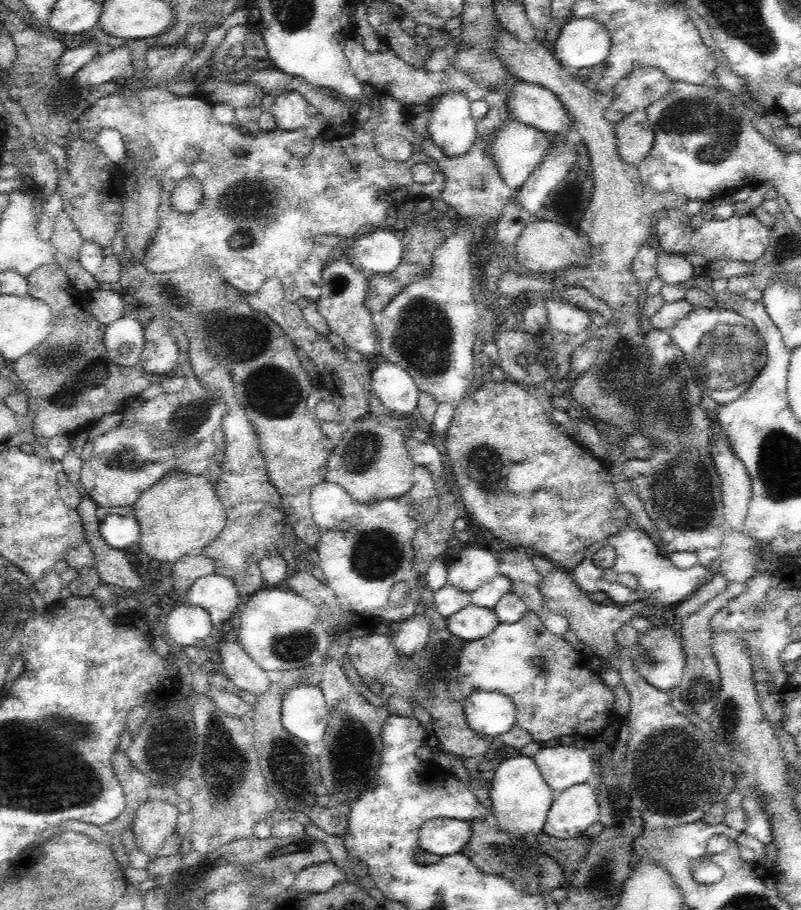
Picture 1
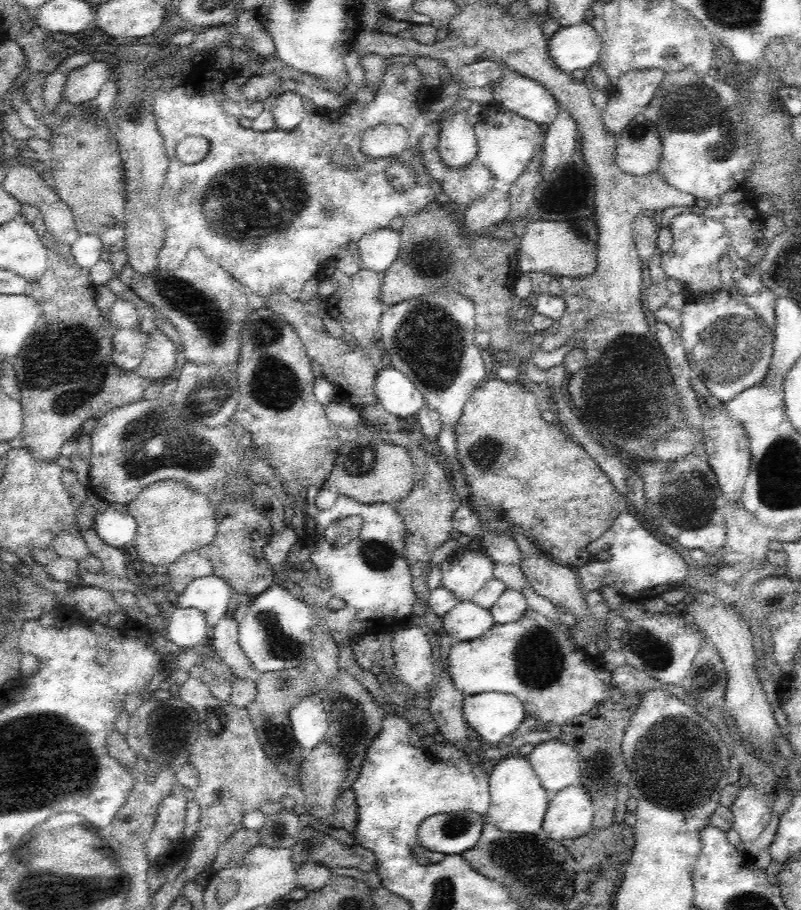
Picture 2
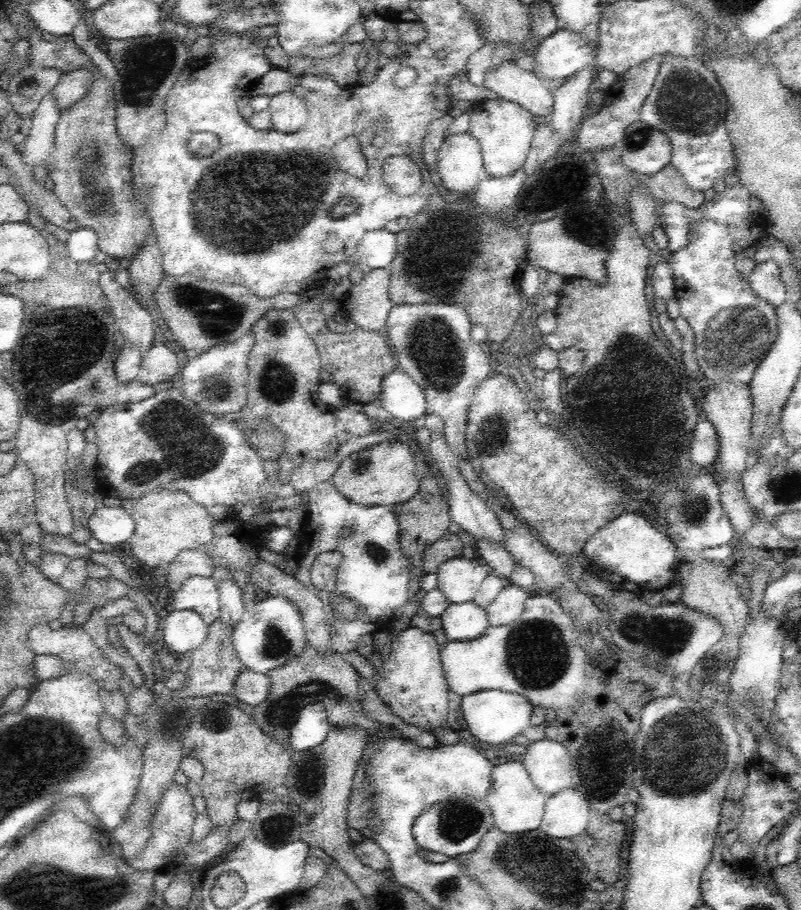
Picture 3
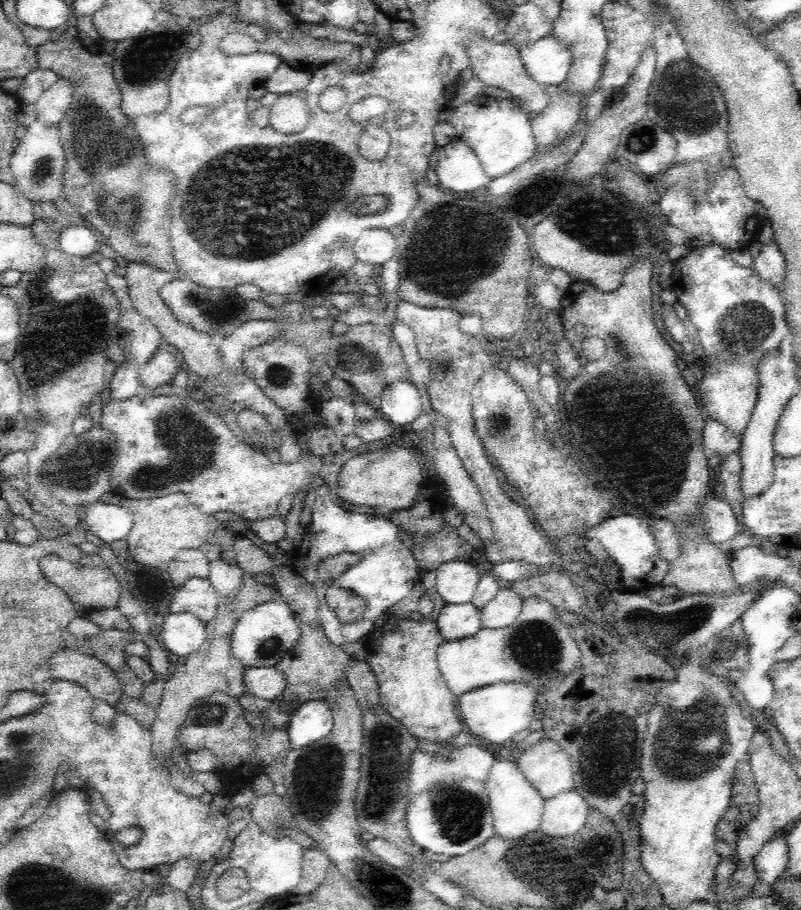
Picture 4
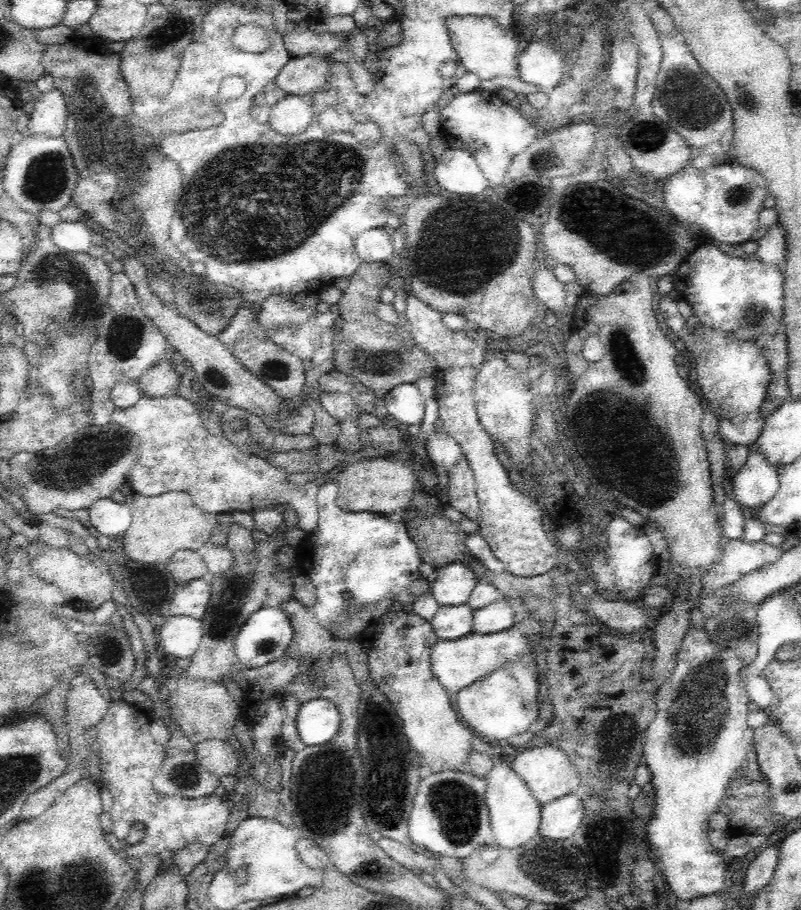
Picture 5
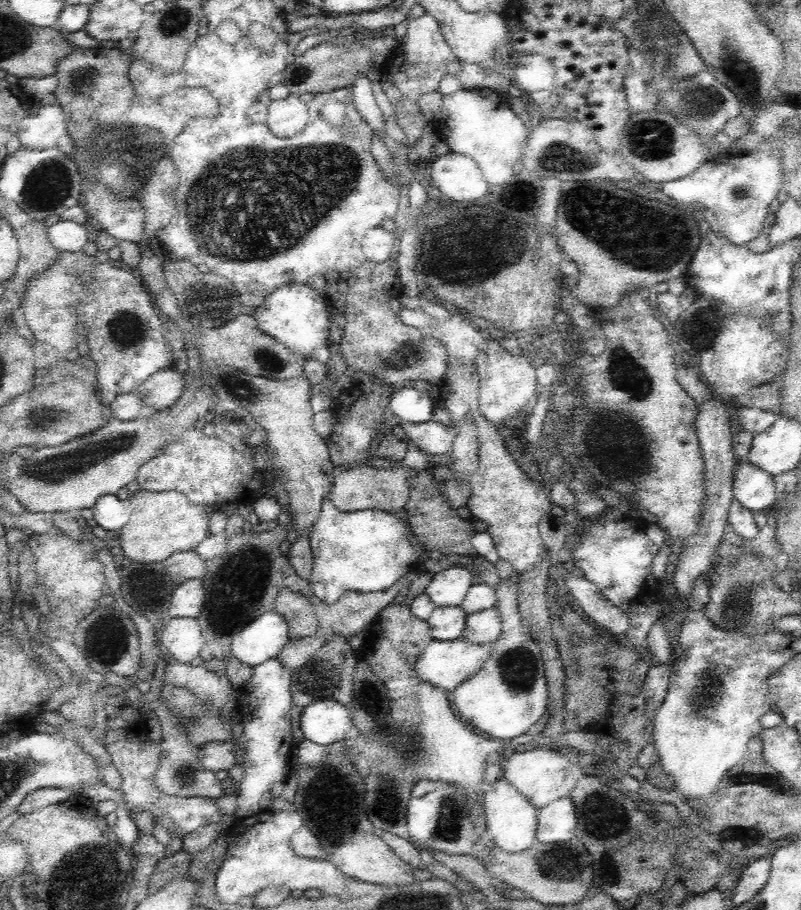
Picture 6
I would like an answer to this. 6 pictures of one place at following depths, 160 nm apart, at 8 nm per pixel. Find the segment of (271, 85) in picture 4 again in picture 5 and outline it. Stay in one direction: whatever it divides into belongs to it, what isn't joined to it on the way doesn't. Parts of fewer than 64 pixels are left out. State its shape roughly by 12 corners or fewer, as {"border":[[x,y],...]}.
{"border":[[327,54],[290,57],[275,82],[304,96],[330,82]]}

